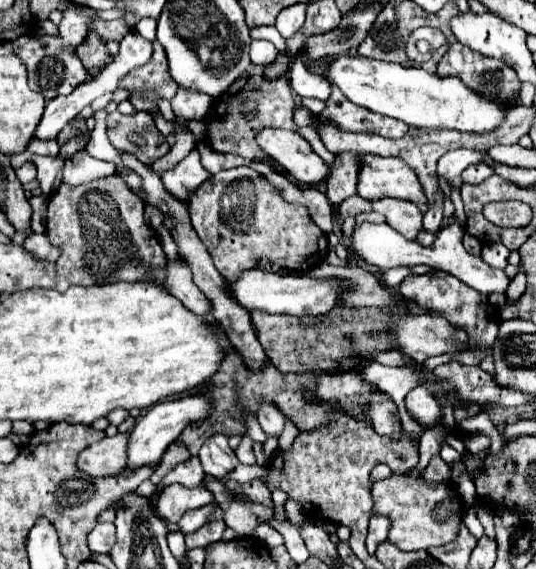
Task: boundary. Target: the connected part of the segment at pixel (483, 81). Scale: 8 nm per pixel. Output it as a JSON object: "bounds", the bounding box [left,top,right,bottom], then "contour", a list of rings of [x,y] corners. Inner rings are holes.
{"bounds":[438,43,520,105],"contour":[[[454,43],[442,57],[442,61],[438,63],[438,75],[456,75],[458,79],[464,81],[466,87],[470,87],[478,95],[484,95],[488,99],[512,101],[512,105],[518,101],[520,95],[520,79],[516,71],[512,71],[512,67],[508,67],[504,61],[480,55],[462,43]]]}

